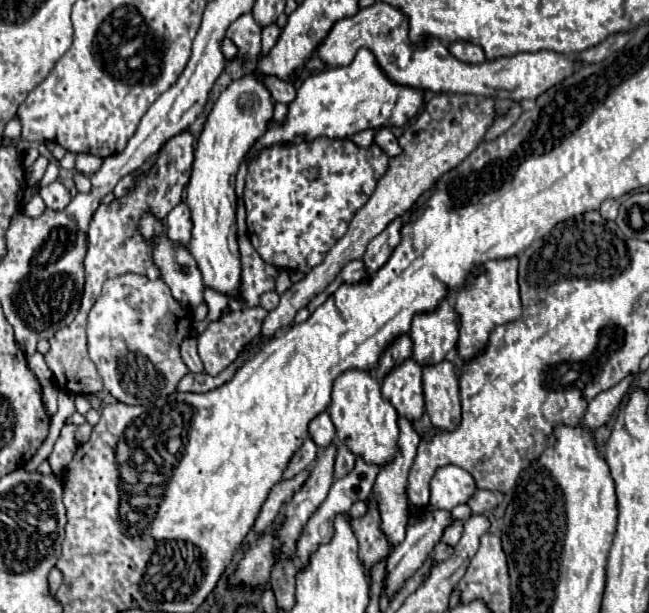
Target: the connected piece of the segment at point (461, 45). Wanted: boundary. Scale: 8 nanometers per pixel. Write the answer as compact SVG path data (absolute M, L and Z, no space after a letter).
M455 42L449 46L451 54L455 58L459 58L461 62L469 62L469 64L479 64L485 62L485 52L481 46L475 46L471 42Z

